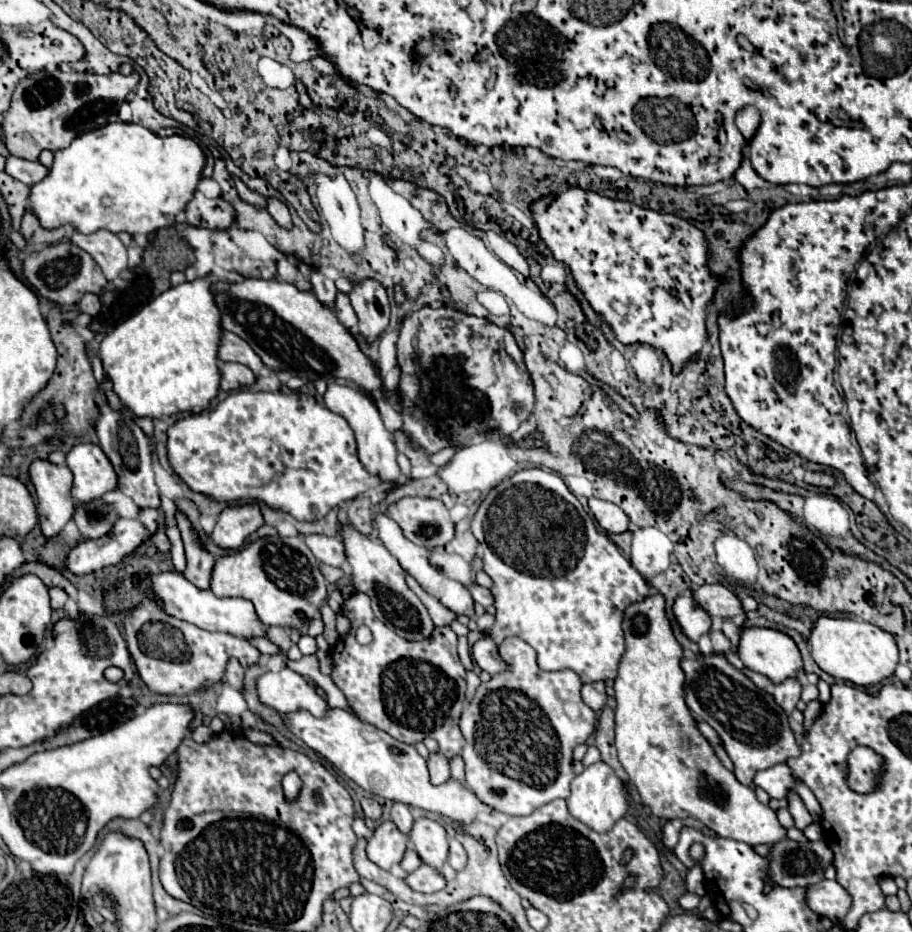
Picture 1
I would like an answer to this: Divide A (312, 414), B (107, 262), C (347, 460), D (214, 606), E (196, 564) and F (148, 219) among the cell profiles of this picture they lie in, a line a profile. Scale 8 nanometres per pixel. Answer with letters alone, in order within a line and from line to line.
A C
B
D
E
F

